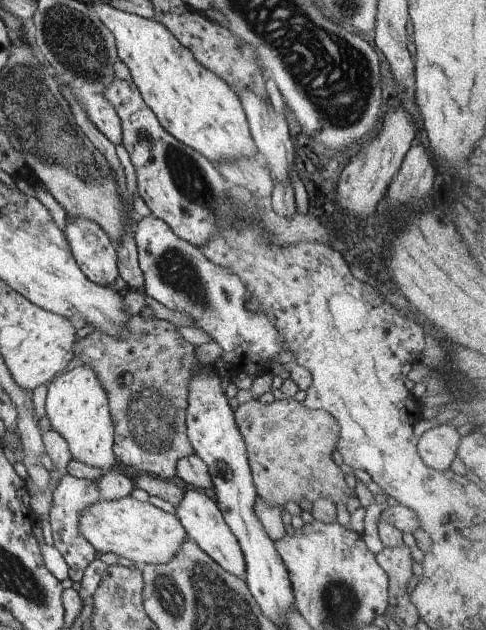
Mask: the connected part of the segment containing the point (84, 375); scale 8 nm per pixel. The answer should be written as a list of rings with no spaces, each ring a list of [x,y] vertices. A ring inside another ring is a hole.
[[[78,364],[71,372],[55,378],[47,388],[45,409],[52,430],[63,438],[72,459],[103,470],[112,471],[116,468],[114,425],[110,418],[108,395],[92,369]]]

